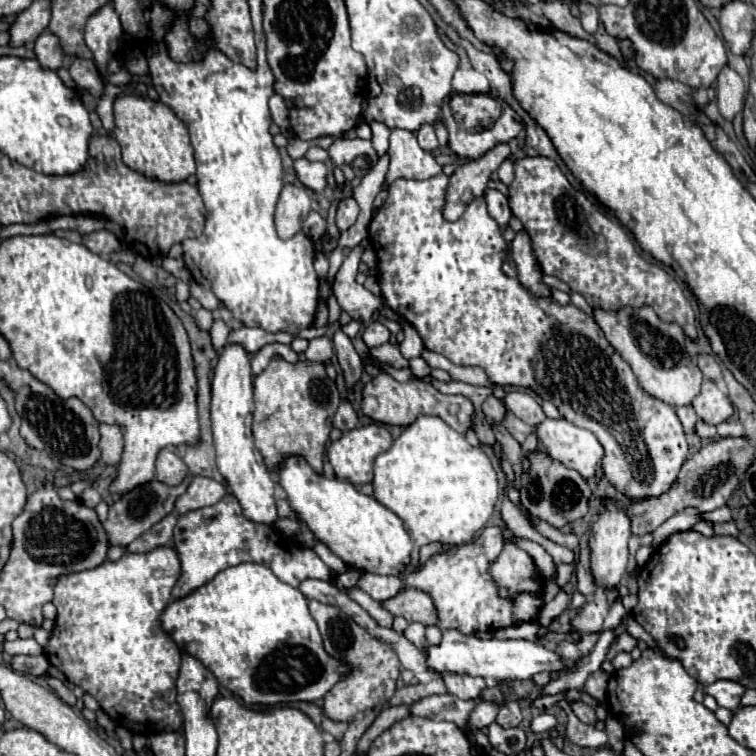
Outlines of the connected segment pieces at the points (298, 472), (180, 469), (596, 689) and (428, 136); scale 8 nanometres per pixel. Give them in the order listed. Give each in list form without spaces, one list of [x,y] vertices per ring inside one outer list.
[[[302,457],[282,461],[278,479],[298,519],[302,519],[316,539],[328,545],[344,563],[378,575],[400,575],[406,571],[412,559],[414,541],[406,531],[404,521],[374,497],[358,493],[348,481],[314,473]]]
[[[162,449],[156,457],[156,479],[166,485],[180,485],[182,479],[188,475],[186,463],[172,451]]]
[[[596,671],[594,675],[588,677],[584,691],[590,693],[594,699],[604,701],[606,699],[606,687],[608,687],[608,675],[604,671]]]
[[[422,125],[418,129],[418,143],[422,149],[428,149],[428,151],[436,151],[438,149],[438,141],[436,141],[436,133],[434,133],[434,127],[432,125]]]

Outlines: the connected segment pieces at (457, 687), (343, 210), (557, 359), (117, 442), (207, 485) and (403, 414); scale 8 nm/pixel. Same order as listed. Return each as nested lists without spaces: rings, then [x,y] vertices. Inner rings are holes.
[[[444,673],[444,683],[448,693],[460,699],[476,699],[486,689],[486,683],[482,677],[458,675],[458,673]]]
[[[344,197],[336,209],[336,225],[340,227],[340,231],[348,231],[356,223],[356,217],[358,217],[358,203],[354,201],[354,197]]]
[[[444,173],[424,179],[424,181],[416,181],[416,179],[396,179],[390,187],[388,187],[388,199],[386,203],[380,207],[378,215],[372,219],[370,227],[368,227],[368,239],[378,255],[378,269],[376,269],[376,279],[380,283],[382,289],[382,297],[388,303],[388,307],[398,313],[400,317],[404,317],[408,323],[412,323],[418,331],[418,335],[424,341],[424,347],[430,351],[436,351],[444,357],[448,357],[452,363],[456,365],[478,365],[488,373],[488,379],[494,385],[512,385],[512,387],[524,387],[524,389],[532,389],[534,393],[538,393],[544,401],[552,401],[558,411],[562,413],[562,417],[566,421],[570,421],[576,427],[588,429],[592,431],[598,441],[604,447],[604,459],[602,459],[602,469],[604,469],[604,477],[610,481],[610,485],[616,487],[616,491],[620,491],[622,495],[626,495],[628,499],[648,499],[648,497],[660,497],[664,493],[668,493],[668,489],[676,483],[676,477],[680,473],[682,463],[688,457],[688,443],[682,431],[682,425],[674,413],[674,409],[658,399],[654,399],[652,395],[644,393],[630,369],[630,365],[620,357],[620,353],[616,353],[616,349],[612,349],[612,345],[606,341],[602,329],[596,325],[596,321],[592,317],[588,317],[584,311],[580,311],[574,305],[558,305],[554,299],[542,299],[542,297],[534,297],[532,293],[528,293],[528,289],[524,289],[516,279],[510,279],[502,273],[502,263],[506,259],[506,241],[502,237],[500,227],[496,225],[496,221],[488,215],[486,209],[486,201],[484,197],[478,197],[476,201],[472,201],[464,215],[456,221],[456,223],[448,223],[442,217],[442,207],[444,207],[444,193],[446,193],[446,185],[448,185],[448,177]]]
[[[100,425],[100,451],[102,461],[106,465],[118,465],[122,451],[124,451],[124,439],[118,425]]]
[[[194,477],[188,491],[176,499],[174,509],[176,509],[176,513],[182,515],[182,513],[188,513],[192,509],[214,505],[224,495],[226,495],[226,487],[222,483],[208,479],[208,477]]]
[[[380,373],[378,377],[370,379],[362,389],[362,413],[378,423],[386,425],[410,425],[418,419],[418,415],[436,415],[442,421],[446,421],[452,429],[466,435],[466,431],[472,429],[472,413],[474,405],[464,395],[444,395],[440,393],[432,383],[420,381],[418,377],[412,377],[406,383],[398,383],[388,373]]]

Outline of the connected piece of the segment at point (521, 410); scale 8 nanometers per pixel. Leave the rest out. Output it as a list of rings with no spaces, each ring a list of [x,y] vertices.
[[[510,391],[504,399],[506,411],[512,411],[518,419],[522,419],[528,425],[538,425],[546,419],[540,403],[536,403],[528,393],[524,391]]]

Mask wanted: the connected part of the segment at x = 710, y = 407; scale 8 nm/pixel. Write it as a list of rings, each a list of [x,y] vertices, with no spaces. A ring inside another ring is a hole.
[[[712,381],[702,383],[702,391],[694,397],[692,407],[696,415],[708,425],[720,425],[734,413],[734,407],[726,393],[722,393]]]

